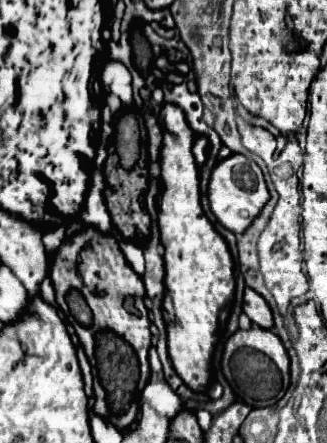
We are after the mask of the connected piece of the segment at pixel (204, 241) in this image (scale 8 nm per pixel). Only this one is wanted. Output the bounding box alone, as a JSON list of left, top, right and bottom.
[157,104,235,392]

